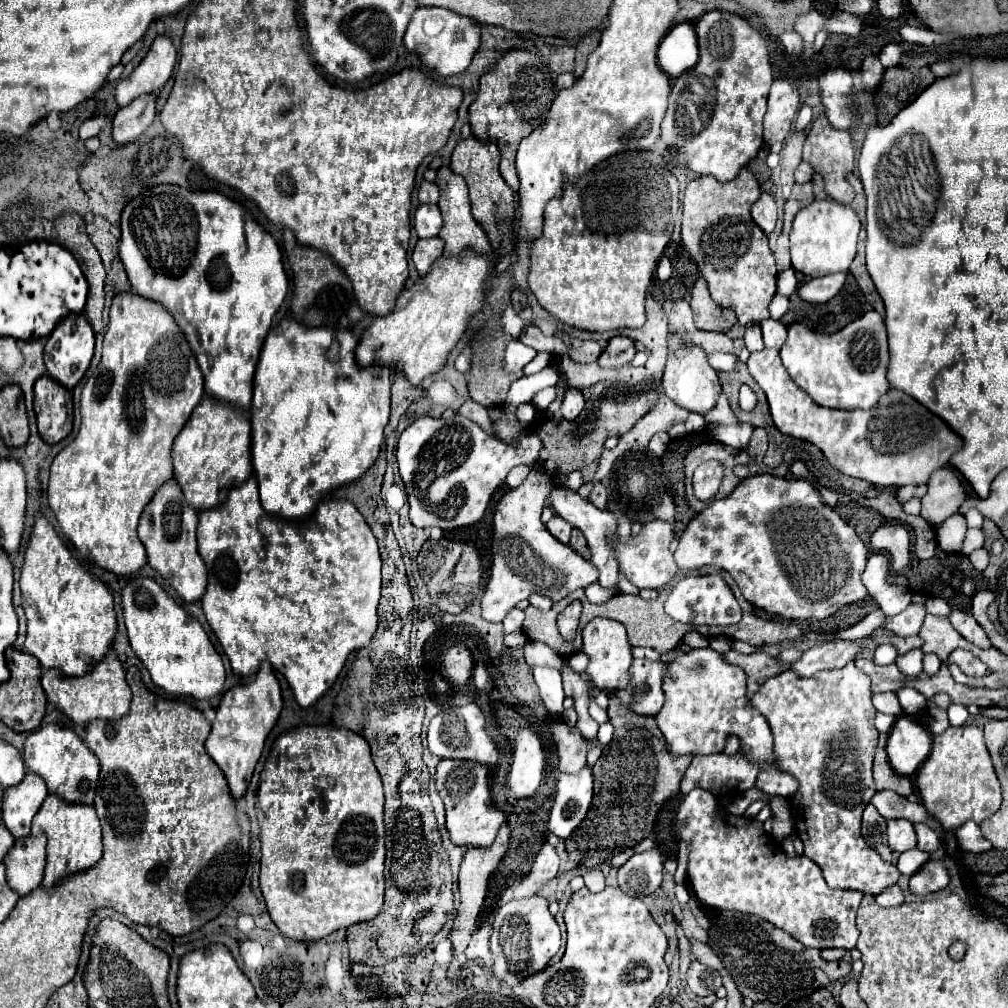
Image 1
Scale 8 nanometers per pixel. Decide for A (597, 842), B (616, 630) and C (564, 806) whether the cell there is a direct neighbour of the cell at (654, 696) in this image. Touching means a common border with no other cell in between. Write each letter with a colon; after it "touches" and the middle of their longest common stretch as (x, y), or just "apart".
A: touches (629, 708)
B: touches (628, 678)
C: apart

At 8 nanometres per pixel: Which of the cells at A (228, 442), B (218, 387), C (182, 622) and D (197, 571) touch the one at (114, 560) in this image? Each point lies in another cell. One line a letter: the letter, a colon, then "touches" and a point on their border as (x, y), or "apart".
A: touches (179, 432)
B: touches (181, 331)
C: touches (132, 573)
D: touches (141, 514)

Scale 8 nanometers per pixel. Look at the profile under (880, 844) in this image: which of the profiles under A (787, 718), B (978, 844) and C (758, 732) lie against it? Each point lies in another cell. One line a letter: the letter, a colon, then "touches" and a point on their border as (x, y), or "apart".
A: touches (865, 840)
B: apart
C: apart

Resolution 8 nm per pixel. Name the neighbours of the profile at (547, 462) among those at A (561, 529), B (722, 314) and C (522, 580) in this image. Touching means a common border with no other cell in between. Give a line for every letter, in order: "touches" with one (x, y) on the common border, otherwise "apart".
A: apart
B: apart
C: touches (545, 470)

